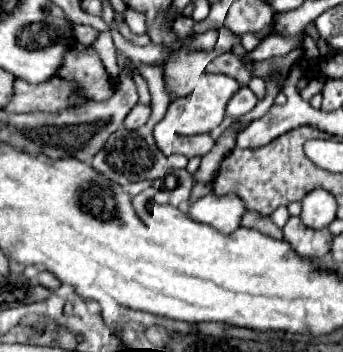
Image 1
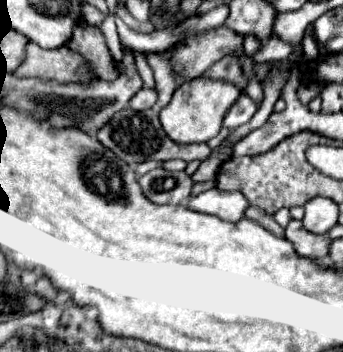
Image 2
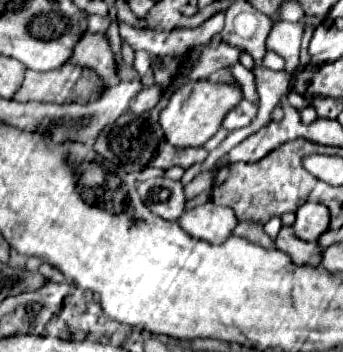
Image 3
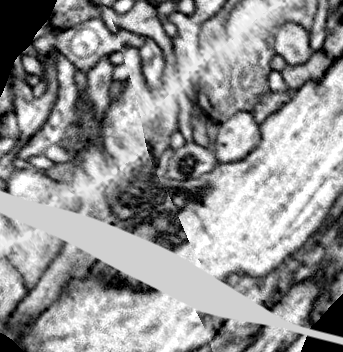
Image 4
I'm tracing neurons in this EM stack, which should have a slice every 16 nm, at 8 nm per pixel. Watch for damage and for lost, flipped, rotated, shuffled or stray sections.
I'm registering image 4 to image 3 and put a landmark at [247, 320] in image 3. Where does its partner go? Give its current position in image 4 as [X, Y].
[341, 156]

